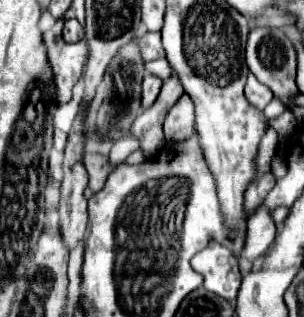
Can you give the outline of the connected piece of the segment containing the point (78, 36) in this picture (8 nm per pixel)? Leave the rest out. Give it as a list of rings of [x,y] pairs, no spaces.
[[[70,18],[64,22],[64,40],[66,42],[80,42],[84,38],[84,28],[80,26],[80,22],[76,22],[76,18]]]

